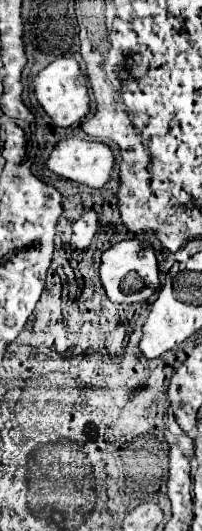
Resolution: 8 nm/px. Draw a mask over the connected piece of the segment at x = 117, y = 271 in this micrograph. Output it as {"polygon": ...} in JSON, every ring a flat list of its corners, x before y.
{"polygon":[[130,239,120,241,102,253,100,265,100,281,106,289,106,295,114,303,138,303,148,301,160,287,160,271,158,259,154,255,154,247,146,239]]}

